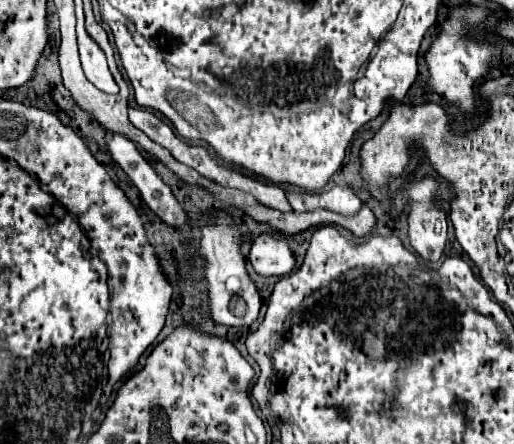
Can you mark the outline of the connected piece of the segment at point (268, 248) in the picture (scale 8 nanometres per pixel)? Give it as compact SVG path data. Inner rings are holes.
M263 234L253 242L249 262L259 276L285 276L293 270L295 258L281 234Z

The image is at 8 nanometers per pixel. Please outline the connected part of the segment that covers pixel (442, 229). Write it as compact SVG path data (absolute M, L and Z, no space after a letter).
M425 178L409 186L411 212L409 212L409 240L415 252L429 262L437 262L443 256L447 242L447 216L435 206L433 196L437 182Z

